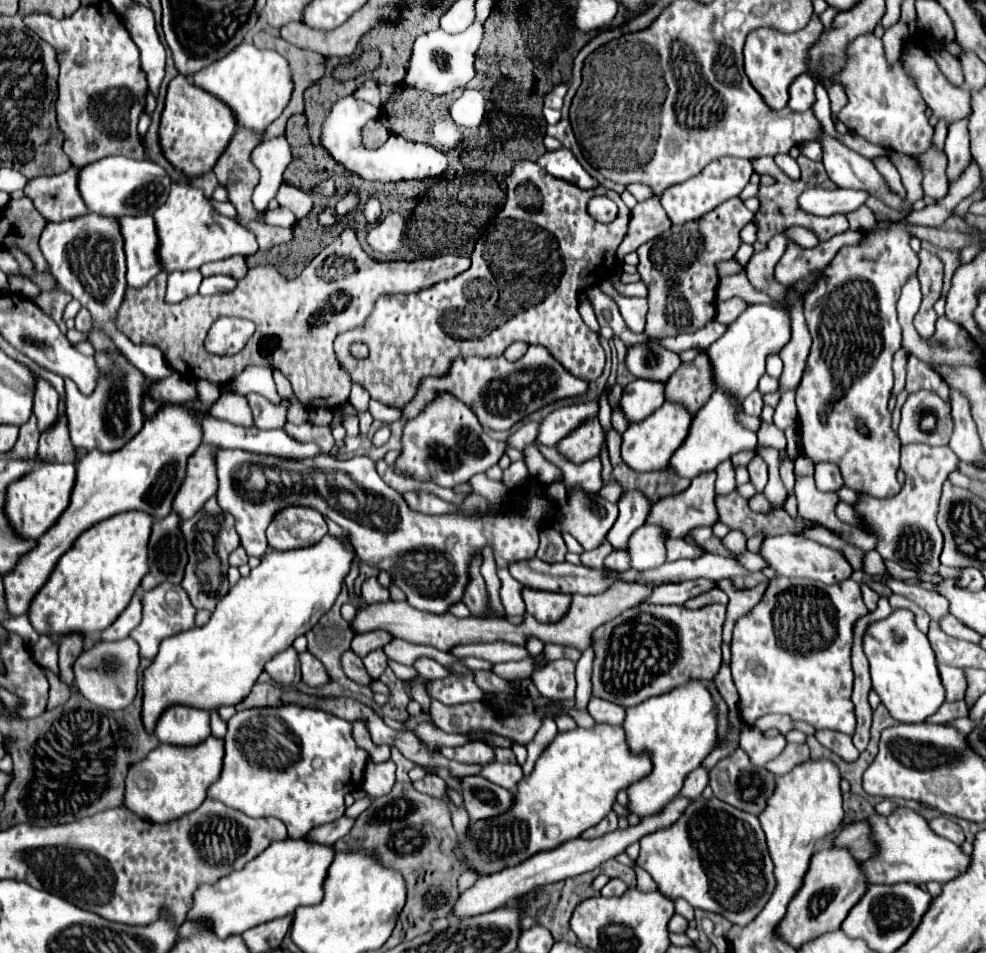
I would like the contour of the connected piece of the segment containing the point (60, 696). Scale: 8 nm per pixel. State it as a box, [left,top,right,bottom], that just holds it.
[45,669,70,709]

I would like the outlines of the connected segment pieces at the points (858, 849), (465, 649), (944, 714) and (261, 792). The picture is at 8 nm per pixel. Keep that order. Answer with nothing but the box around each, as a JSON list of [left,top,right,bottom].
[[832,821,872,861],[450,641,528,663],[926,701,968,723],[208,705,368,837]]

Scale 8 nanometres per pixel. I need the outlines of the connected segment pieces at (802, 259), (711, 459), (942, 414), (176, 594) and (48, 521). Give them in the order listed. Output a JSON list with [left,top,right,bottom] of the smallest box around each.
[[774,229,862,285],[666,391,758,479],[900,391,954,445],[130,583,196,659],[4,463,76,539]]

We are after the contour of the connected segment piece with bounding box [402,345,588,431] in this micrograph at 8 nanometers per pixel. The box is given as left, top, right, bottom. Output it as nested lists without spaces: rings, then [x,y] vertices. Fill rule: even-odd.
[[[530,345],[526,355],[514,363],[504,357],[456,357],[442,377],[424,377],[418,385],[414,399],[402,407],[402,419],[416,417],[424,405],[432,399],[434,391],[450,391],[456,399],[466,403],[478,421],[492,431],[508,431],[514,423],[526,415],[566,397],[578,397],[588,391],[588,381],[570,375],[560,361],[550,357],[548,349],[542,345]],[[512,375],[512,377],[510,377]]]

